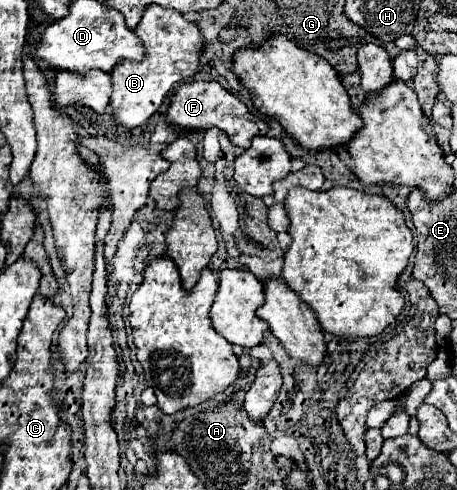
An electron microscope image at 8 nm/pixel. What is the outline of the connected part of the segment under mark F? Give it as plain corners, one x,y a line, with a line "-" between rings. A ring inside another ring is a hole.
191,81
191,83
183,83
173,99
171,99
171,107
167,111
167,121
173,125
179,125
183,129
211,129
217,127
221,131
225,131
231,139
233,145
239,145
243,149
247,149
251,145
251,137
255,135
265,135
267,133
267,123
253,115
245,103
241,103
233,93
229,93
227,89
223,89
217,81

